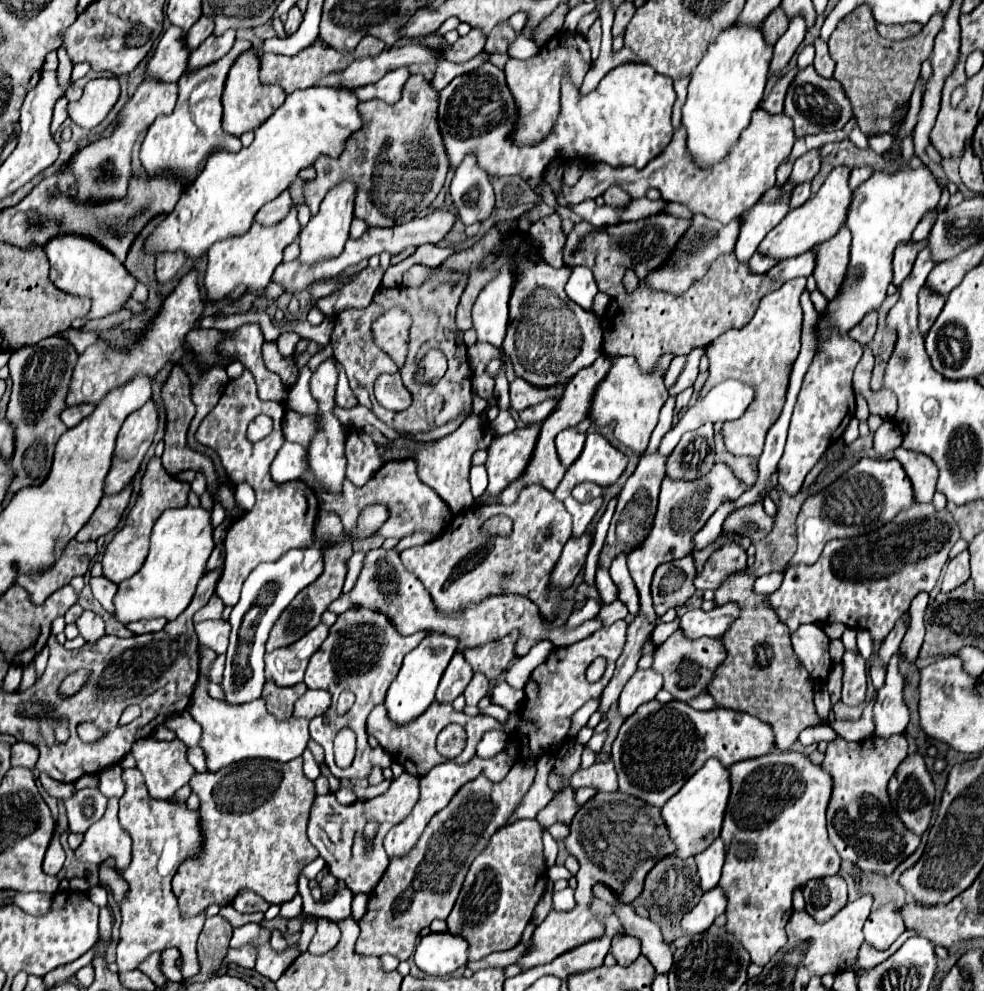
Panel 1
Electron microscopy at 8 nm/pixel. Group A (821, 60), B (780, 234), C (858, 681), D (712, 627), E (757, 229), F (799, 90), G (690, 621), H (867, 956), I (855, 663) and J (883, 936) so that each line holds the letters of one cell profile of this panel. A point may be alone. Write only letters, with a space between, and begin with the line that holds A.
A
B
C I
D G
E
F
H
J

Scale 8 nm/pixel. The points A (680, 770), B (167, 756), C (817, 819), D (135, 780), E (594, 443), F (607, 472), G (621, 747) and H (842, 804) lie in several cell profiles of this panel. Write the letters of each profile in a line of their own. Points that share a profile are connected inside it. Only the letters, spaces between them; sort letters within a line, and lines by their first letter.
A G
B
C
D
E F
H

